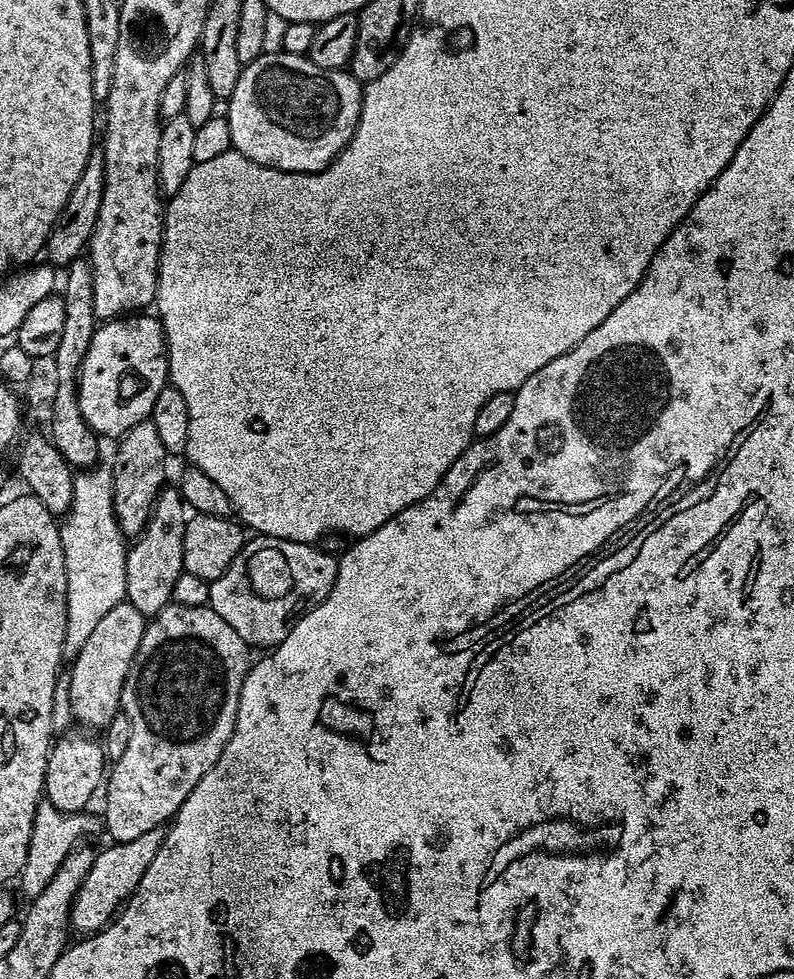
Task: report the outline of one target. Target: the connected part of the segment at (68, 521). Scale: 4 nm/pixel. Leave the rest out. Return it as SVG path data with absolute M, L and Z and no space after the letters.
M104 466L89 467L80 470L74 476L74 498L70 510L60 524L62 550L68 575L68 605L66 606L66 638L64 639L64 658L71 662L86 646L90 633L98 626L98 622L114 606L125 603L126 600L126 537L120 532L120 527L114 514L114 494L112 493L112 469Z

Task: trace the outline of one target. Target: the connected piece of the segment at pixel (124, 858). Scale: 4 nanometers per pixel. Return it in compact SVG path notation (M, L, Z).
M158 827L139 838L133 838L131 842L112 842L109 843L109 848L101 847L97 851L94 866L90 866L90 874L82 878L82 886L78 886L78 894L72 903L70 928L73 933L95 934L112 923L122 905L138 886L138 882L142 882L142 874L146 874L146 866L154 862L154 854L160 852L165 835L165 829Z

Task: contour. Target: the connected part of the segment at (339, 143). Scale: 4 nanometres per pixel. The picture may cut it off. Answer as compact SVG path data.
M265 51L254 62L243 65L238 86L234 86L234 94L227 97L231 147L264 168L277 168L283 172L321 172L350 142L360 121L364 88L361 81L353 78L351 71L323 68L307 56L275 51Z

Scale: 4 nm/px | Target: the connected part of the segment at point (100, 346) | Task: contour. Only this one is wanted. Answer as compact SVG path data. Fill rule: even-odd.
M129 314L119 320L106 320L97 327L94 338L90 342L90 350L86 350L86 358L80 367L80 375L76 382L76 397L81 408L82 418L96 433L97 437L113 436L119 438L126 435L138 422L149 419L154 410L154 402L158 393L169 383L168 378L168 343L164 337L164 327L155 315Z

